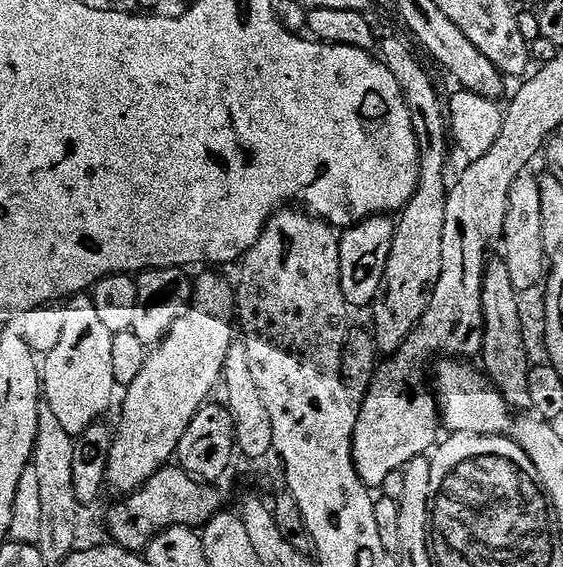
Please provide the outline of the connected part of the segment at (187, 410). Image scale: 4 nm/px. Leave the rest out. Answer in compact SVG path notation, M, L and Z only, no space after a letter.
M210 270L207 272L210 272L207 276L202 276L199 280L195 279L193 281L192 299L189 308L186 309L185 317L176 321L172 326L172 330L162 340L162 343L157 345L157 347L147 355L143 369L140 370L140 374L137 375L136 380L132 382L130 387L128 387L128 391L125 393L127 396L122 400L122 421L118 424L118 433L113 433L113 444L110 448L110 457L107 462L106 484L108 485L109 491L122 492L118 494L135 492L136 489L142 487L144 482L148 482L148 478L152 478L161 468L167 467L167 465L175 459L180 438L184 438L184 430L188 430L188 422L192 422L192 418L199 412L203 404L211 399L210 391L212 391L217 384L219 387L220 381L227 371L226 359L230 356L230 347L236 344L236 292L232 287L231 281L229 284L224 277L217 276L217 274L214 273L217 271Z

